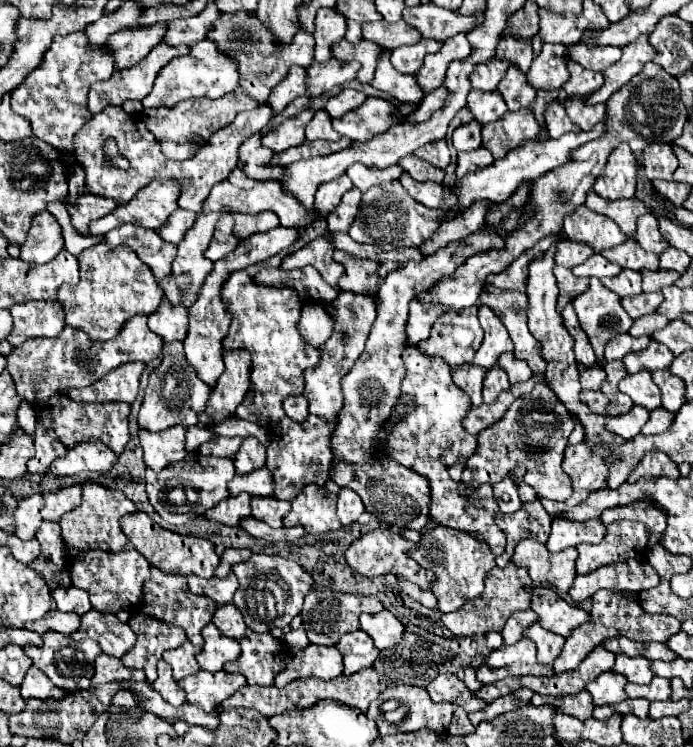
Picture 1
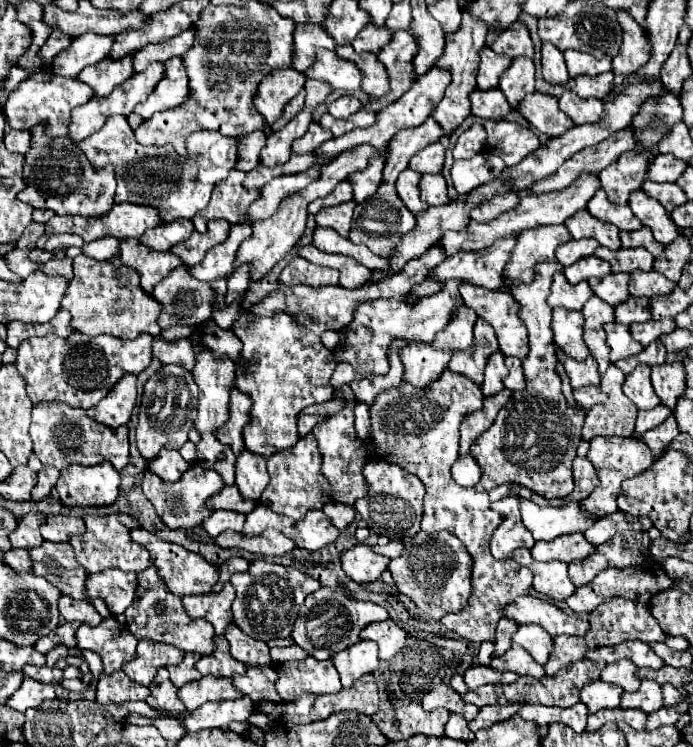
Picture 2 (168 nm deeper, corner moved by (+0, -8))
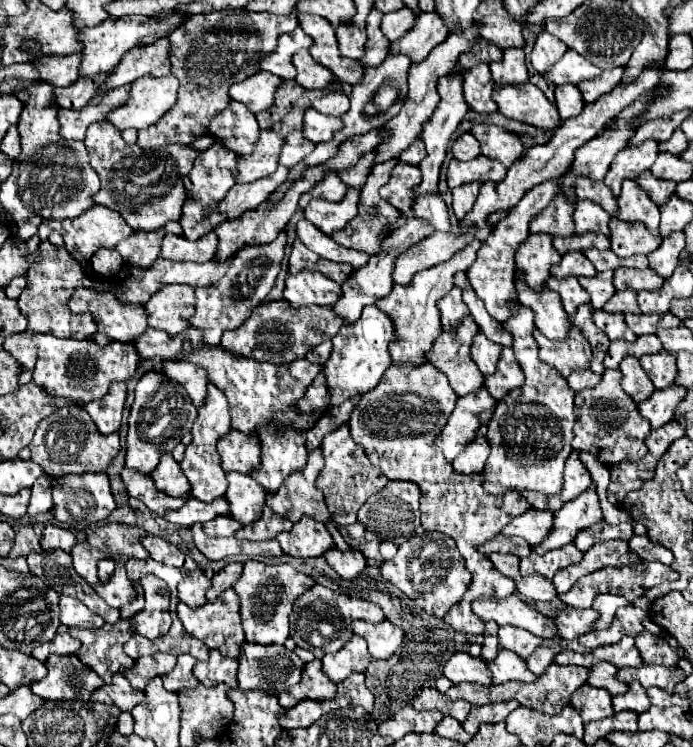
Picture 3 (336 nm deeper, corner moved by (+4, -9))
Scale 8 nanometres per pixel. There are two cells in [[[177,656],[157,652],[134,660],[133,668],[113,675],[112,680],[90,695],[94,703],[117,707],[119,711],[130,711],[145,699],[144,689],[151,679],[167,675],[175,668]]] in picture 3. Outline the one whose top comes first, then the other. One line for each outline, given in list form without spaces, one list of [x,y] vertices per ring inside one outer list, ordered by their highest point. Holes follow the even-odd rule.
[[[157,652],[150,656],[141,656],[134,660],[133,668],[123,671],[125,678],[133,688],[144,691],[151,679],[167,675],[175,668],[177,656],[170,653]]]
[[[123,672],[113,675],[112,680],[90,695],[94,703],[103,703],[117,707],[119,711],[130,711],[145,699],[144,691],[132,687]]]

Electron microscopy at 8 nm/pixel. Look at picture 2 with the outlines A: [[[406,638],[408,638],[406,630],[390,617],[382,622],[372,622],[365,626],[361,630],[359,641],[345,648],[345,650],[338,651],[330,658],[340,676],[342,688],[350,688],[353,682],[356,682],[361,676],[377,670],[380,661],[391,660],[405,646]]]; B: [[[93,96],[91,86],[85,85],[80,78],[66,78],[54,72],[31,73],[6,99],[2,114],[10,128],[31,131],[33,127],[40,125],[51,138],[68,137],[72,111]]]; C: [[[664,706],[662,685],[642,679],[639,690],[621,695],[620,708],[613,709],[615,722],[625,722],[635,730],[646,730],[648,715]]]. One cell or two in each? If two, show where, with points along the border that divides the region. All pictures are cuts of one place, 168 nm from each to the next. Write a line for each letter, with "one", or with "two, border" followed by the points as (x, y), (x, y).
A: two, border (360, 639), (370, 639), (377, 644), (377, 656), (380, 660)
B: one
C: two, border (620, 707), (642, 709), (648, 714)

